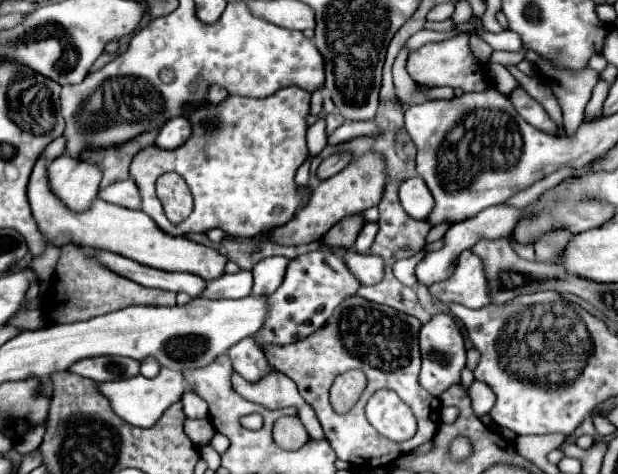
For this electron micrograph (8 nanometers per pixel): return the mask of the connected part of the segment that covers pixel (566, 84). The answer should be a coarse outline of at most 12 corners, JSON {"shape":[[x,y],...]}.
{"shape":[[535,51],[535,63],[563,109],[565,135],[583,123],[599,73],[555,69]]}

